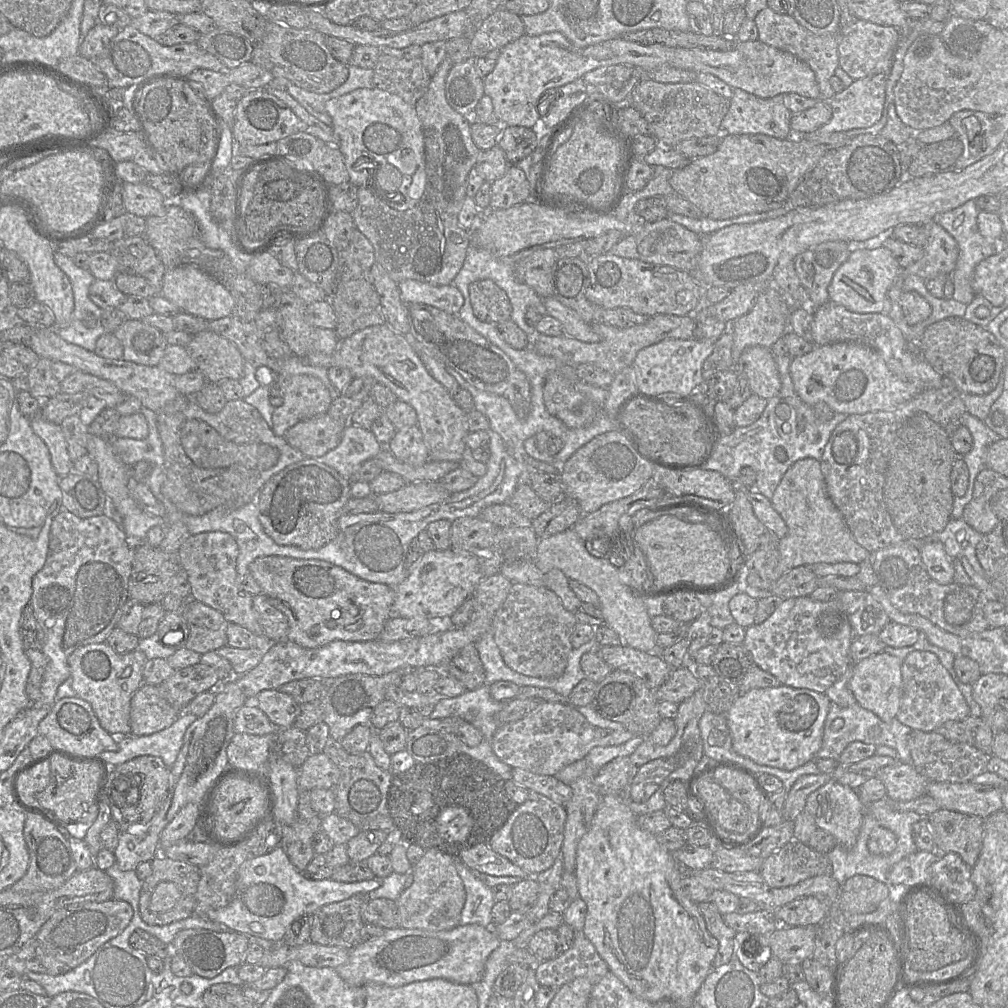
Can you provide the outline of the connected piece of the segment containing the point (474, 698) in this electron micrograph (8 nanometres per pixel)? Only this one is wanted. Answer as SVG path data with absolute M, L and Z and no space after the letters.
M483 685L476 690L466 690L463 694L454 698L439 697L431 719L447 717L460 717L472 722L477 714L494 716L502 710L506 702L497 701L490 693L491 685Z

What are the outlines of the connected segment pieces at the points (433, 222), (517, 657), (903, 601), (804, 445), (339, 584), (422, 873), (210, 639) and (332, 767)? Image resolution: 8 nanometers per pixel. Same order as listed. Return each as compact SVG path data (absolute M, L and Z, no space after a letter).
M446 56L431 77L426 93L416 102L415 109L422 124L425 146L426 187L424 196L412 208L399 211L389 207L366 187L358 187L358 205L351 213L356 228L371 242L375 260L387 271L393 281L399 283L412 279L434 286L452 284L465 261L471 245L470 232L458 222L458 213L466 197L466 181L481 150L472 140L469 122L447 102L445 81L453 63Z
M513 583L507 598L493 617L492 635L503 661L512 670L530 677L558 678L564 673L573 649L571 635L576 623L574 614L567 611L558 596L545 586Z
M907 540L879 549L870 554L873 570L879 585L892 605L900 612L917 614L959 637L987 630L988 622L984 616L984 606L988 598L973 585L960 585L956 582L942 585L927 573L919 549Z
M774 353L773 356L781 380L779 393L768 400L765 411L755 423L737 427L729 435L718 435L710 456L699 467L721 473L734 486L738 485L741 469L749 467L756 473L755 490L770 500L782 477L795 462L804 458L821 460L831 433L849 416L835 413L829 421L818 420L813 407L803 402L795 392L790 376L790 364L793 357L777 356Z
M267 556L255 559L249 565L249 574L260 586L262 593L267 596L269 601L280 610L288 619L289 632L286 641L294 643L303 648L316 649L334 641L346 642L365 642L378 640L380 633L388 619L391 618L391 608L395 600L395 589L381 583L373 583L363 580L344 568L323 560L304 560L280 556Z
M425 849L425 854L412 866L412 884L396 900L400 928L430 931L450 930L459 925L466 900L464 884L456 870L456 858L437 849Z
M191 600L182 606L180 612L189 629L188 639L183 647L202 655L227 645L229 622L219 611Z
M310 754L298 768L298 788L309 792L319 788L333 789L339 777L339 768L326 754Z

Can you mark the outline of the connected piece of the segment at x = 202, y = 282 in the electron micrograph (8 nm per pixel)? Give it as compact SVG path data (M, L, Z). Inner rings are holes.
M193 265L167 268L160 295L175 304L181 312L186 312L208 321L231 316L234 312L234 298L231 293L212 276Z

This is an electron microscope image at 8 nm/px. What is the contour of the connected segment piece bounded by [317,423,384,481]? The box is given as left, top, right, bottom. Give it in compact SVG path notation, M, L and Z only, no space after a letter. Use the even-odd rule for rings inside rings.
M349 423L343 431L339 445L317 460L351 481L358 466L375 458L383 447L371 430Z

